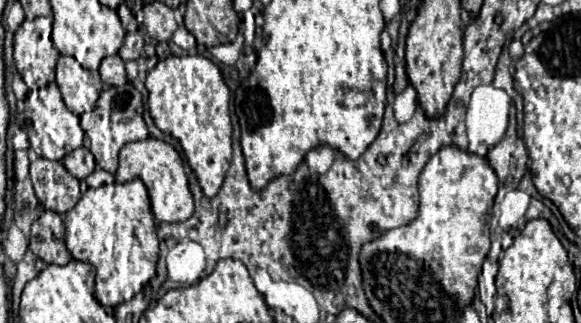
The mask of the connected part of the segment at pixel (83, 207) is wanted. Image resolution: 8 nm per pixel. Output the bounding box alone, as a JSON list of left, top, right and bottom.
[64,179,158,307]

